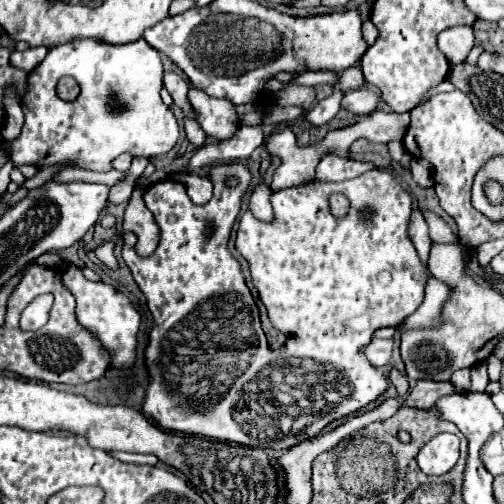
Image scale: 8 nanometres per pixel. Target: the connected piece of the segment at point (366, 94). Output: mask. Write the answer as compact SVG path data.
M364 88L364 90L352 90L342 98L342 106L348 108L350 112L356 112L360 116L366 116L370 112L376 110L380 102L380 94L374 94L372 90Z

